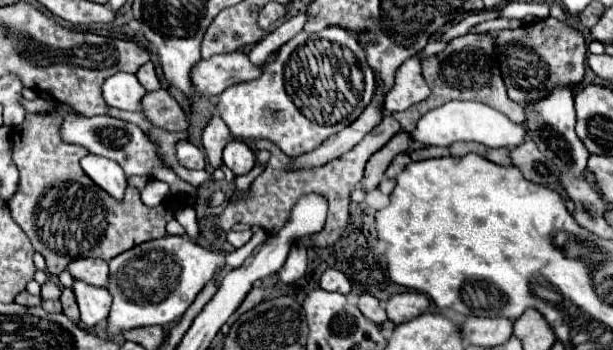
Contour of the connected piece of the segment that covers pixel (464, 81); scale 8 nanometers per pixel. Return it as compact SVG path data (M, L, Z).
M466 34L460 38L454 38L446 44L446 48L440 54L428 56L422 62L422 76L426 80L426 84L430 86L432 94L418 102L416 106L410 106L404 112L394 112L392 116L400 122L402 130L412 132L416 122L430 112L432 108L438 108L450 100L476 100L482 102L502 114L506 114L512 122L522 124L524 122L524 110L520 104L516 104L514 100L508 98L506 94L506 86L504 86L504 78L498 70L498 56L496 56L496 48L494 48L494 34Z

